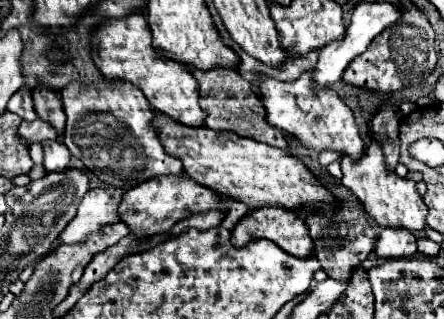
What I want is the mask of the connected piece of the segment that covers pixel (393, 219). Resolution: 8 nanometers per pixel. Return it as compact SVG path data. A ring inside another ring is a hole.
M371 141L371 145L365 151L365 157L361 161L349 161L347 157L341 159L343 179L341 185L345 185L363 205L371 221L375 221L379 227L393 227L393 229L407 229L409 233L423 233L427 227L427 207L423 199L419 197L415 183L397 177L395 173L389 173L385 169L385 157L381 153L381 147L377 141Z

